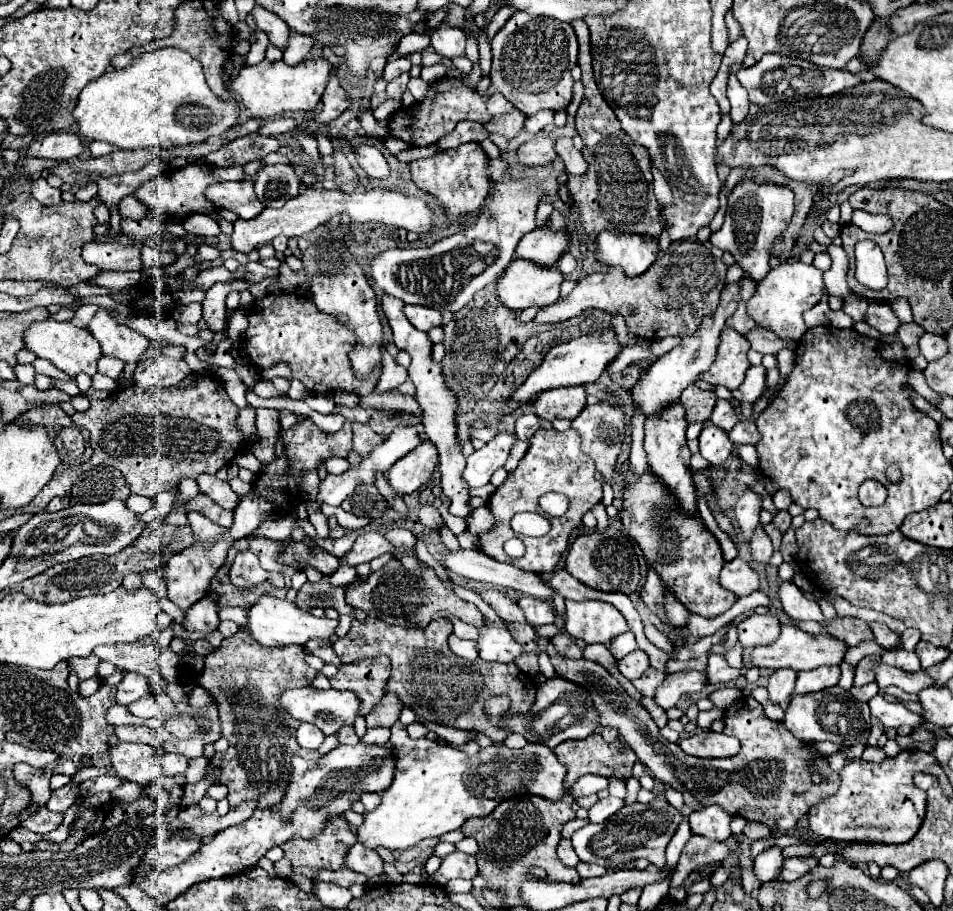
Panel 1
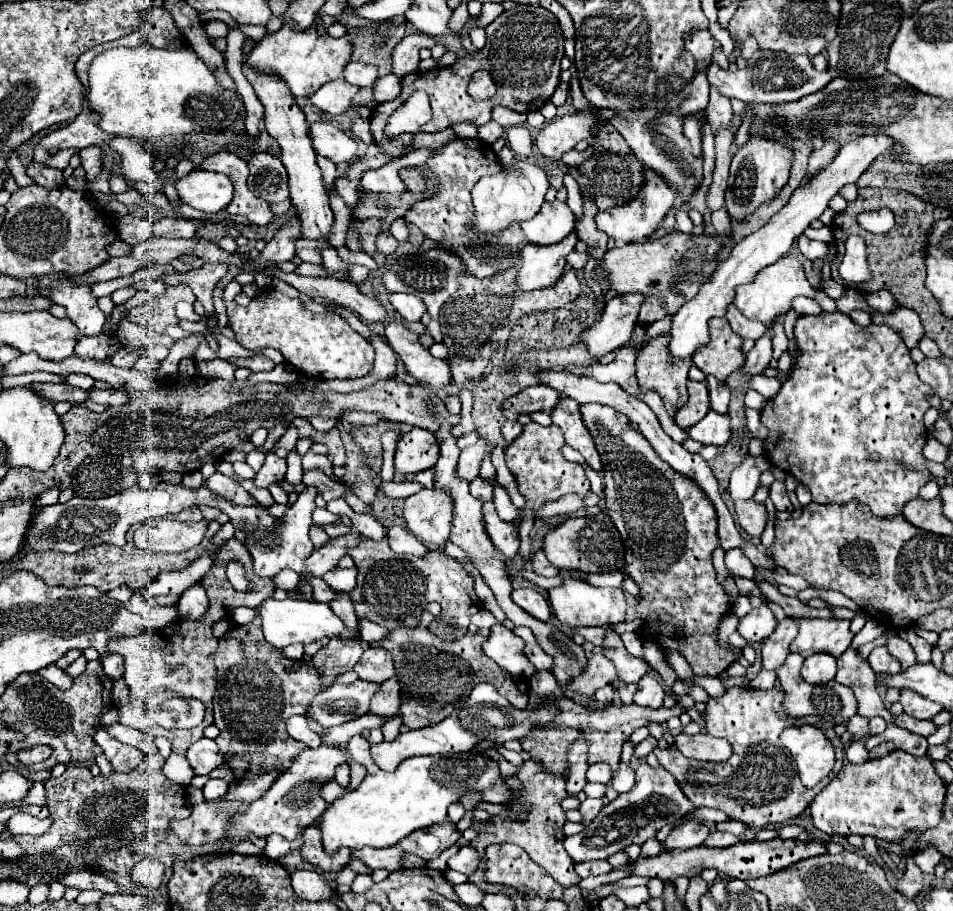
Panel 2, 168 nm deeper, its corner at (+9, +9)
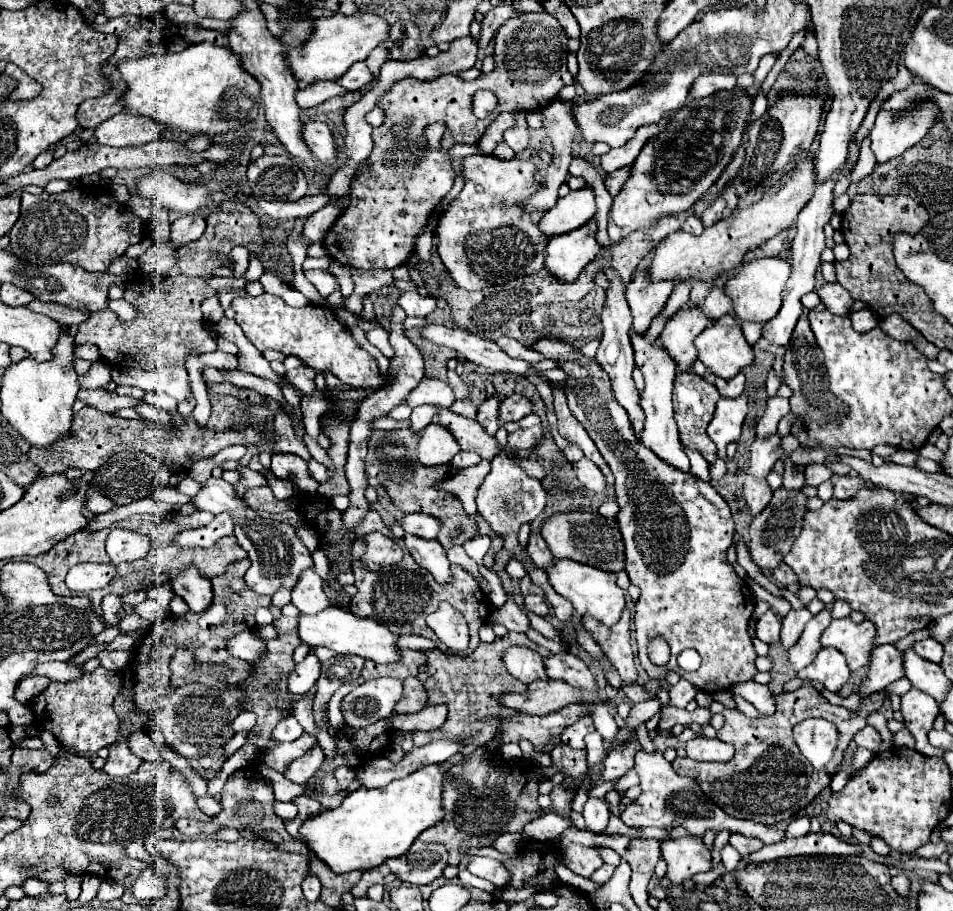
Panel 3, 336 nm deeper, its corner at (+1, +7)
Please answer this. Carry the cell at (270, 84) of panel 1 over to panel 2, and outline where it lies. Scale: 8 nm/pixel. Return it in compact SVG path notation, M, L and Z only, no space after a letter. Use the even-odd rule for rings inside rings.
M285 22L281 30L267 34L255 46L255 50L247 60L249 66L279 74L287 82L295 98L309 96L317 92L323 84L343 78L343 66L351 60L353 54L353 44L349 34L343 34L341 38L333 38L333 36L321 36L313 26L309 26L307 30L299 30L299 28L301 26L297 22Z

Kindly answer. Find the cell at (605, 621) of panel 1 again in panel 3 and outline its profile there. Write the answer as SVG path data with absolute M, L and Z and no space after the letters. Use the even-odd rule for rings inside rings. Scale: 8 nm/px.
M555 560L555 566L547 570L547 576L549 576L549 582L555 588L555 592L561 594L563 598L567 598L579 616L589 614L607 626L615 624L621 618L621 612L625 610L625 592L621 588L617 588L615 574L603 572L599 568L583 566L573 560Z

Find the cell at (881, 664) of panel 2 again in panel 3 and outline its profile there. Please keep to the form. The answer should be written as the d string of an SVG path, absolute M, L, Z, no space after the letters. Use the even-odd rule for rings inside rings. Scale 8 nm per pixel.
M891 644L877 646L871 654L869 674L859 686L861 696L869 696L873 692L883 690L887 684L903 678L903 652L895 650Z

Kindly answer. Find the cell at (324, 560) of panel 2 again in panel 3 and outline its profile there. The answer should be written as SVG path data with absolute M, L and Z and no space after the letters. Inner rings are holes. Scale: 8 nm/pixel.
M307 568L299 576L299 580L293 588L291 602L305 614L315 614L315 612L321 612L331 606L327 594L323 592L323 580L319 574L315 574L313 568Z

